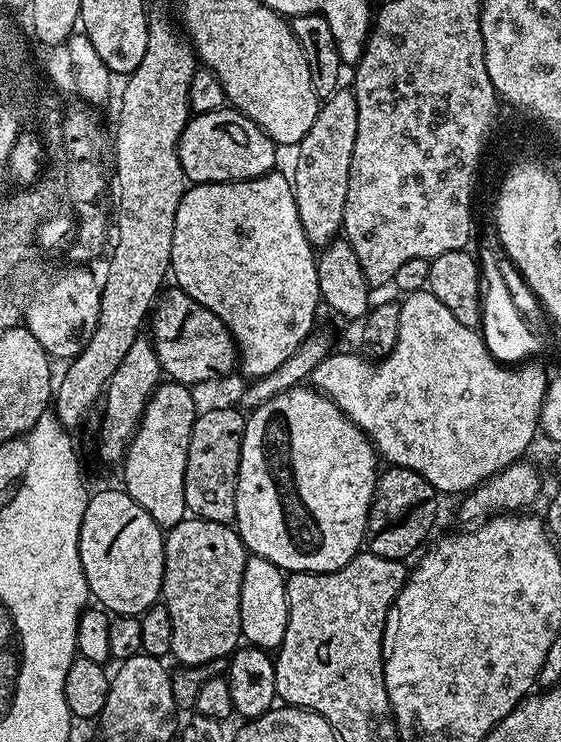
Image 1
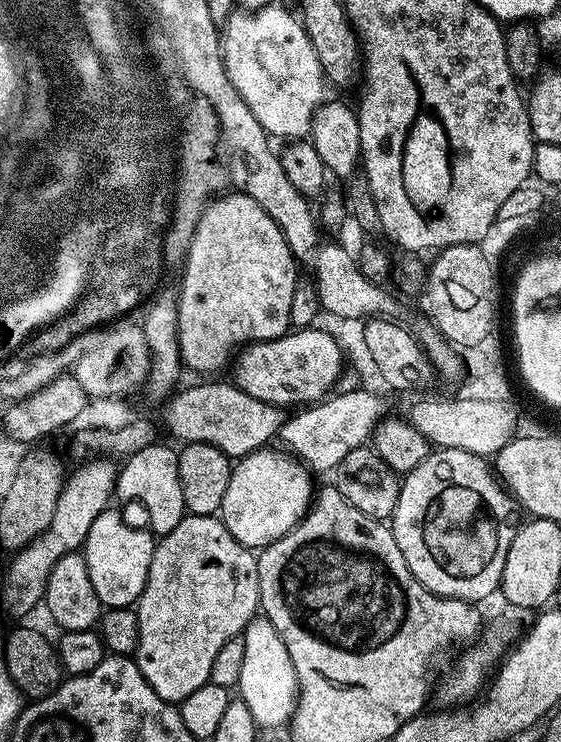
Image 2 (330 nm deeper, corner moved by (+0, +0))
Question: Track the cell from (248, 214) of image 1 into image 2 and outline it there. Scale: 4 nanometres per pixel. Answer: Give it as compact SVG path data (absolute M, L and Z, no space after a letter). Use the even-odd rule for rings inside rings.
M243 194L213 199L200 216L190 242L188 257L182 264L184 285L178 288L178 346L185 369L220 372L229 367L240 349L257 340L277 340L290 328L290 301L298 283L298 261L293 256L282 230L254 202Z

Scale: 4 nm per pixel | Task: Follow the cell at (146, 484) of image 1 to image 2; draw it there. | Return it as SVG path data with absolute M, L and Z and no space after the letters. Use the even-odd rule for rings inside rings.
M157 442L146 446L146 450L138 450L138 454L127 457L119 465L116 473L114 496L117 501L137 500L148 515L147 527L157 537L174 530L174 526L178 526L178 522L182 522L186 515L182 498L182 482L178 478L177 449L167 448L163 442Z

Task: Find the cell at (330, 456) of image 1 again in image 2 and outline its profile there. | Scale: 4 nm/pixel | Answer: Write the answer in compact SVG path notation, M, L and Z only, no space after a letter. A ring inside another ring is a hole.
M265 446L257 452L250 453L249 456L239 457L233 463L230 486L226 486L226 494L222 498L222 506L218 513L226 530L234 534L237 542L253 550L265 548L267 544L273 544L278 538L287 534L299 520L304 518L314 499L313 473L287 451L275 452L274 449L275 447Z

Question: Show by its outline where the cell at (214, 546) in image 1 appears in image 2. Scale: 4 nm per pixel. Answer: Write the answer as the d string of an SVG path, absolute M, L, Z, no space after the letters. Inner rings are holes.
M185 515L184 520L178 522L178 526L174 526L174 530L170 530L156 540L156 549L150 558L150 570L146 578L146 586L142 590L140 599L134 605L136 617L138 618L138 646L134 653L134 659L138 670L146 678L146 682L150 682L154 694L158 694L163 700L169 702L179 702L185 700L190 694L194 694L194 690L198 690L198 686L209 683L210 665L213 664L218 650L222 650L223 644L230 642L230 638L241 635L244 627L249 624L253 616L257 615L258 609L260 608L256 558L257 553L253 549L247 548L245 544L237 542L234 534L230 534L230 530L226 530L223 520L216 516Z

